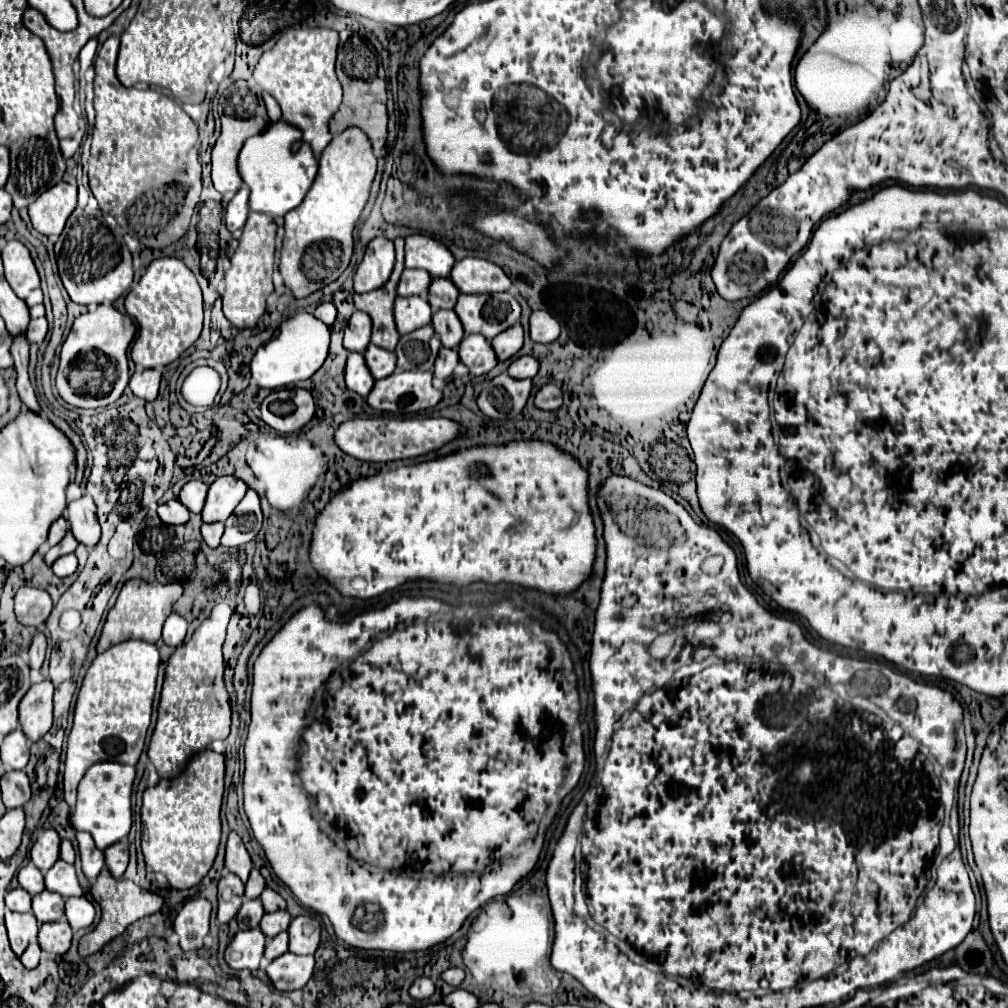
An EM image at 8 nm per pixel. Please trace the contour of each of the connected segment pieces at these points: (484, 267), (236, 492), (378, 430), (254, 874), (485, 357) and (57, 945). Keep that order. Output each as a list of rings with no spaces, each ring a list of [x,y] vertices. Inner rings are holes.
[[[476,257],[458,261],[452,267],[450,279],[460,293],[496,293],[508,291],[512,285],[508,275],[498,265]]]
[[[218,477],[208,489],[206,505],[202,509],[202,521],[204,523],[226,521],[226,517],[236,509],[236,505],[242,501],[246,491],[248,485],[242,479]]]
[[[422,417],[422,419],[354,419],[346,421],[336,429],[336,445],[362,461],[400,461],[400,459],[414,459],[426,455],[430,451],[440,449],[442,445],[458,439],[464,435],[464,429],[446,417]]]
[[[252,869],[252,871],[250,871],[250,877],[248,877],[248,881],[246,881],[246,893],[244,893],[246,899],[258,899],[260,893],[264,891],[264,887],[266,887],[264,877],[260,875],[258,869]]]
[[[466,335],[458,347],[460,361],[470,369],[470,375],[486,375],[498,363],[488,339],[480,335]]]
[[[66,919],[58,923],[44,923],[38,933],[38,943],[44,951],[52,951],[56,955],[62,955],[70,949],[72,941],[72,929]]]

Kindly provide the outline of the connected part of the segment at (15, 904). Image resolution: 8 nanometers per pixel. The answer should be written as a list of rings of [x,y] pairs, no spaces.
[[[12,889],[6,893],[6,907],[10,911],[18,911],[18,913],[28,913],[30,911],[30,893],[24,889]]]

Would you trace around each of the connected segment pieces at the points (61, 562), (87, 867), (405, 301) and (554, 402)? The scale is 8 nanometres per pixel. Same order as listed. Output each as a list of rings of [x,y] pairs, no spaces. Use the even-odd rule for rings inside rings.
[[[68,553],[68,555],[64,555],[64,557],[60,557],[60,559],[54,561],[52,571],[54,571],[58,577],[68,577],[68,575],[72,575],[72,573],[76,571],[76,565],[78,565],[76,555],[74,555],[74,553]]]
[[[76,833],[76,839],[78,839],[78,845],[80,845],[82,871],[90,881],[94,881],[104,867],[104,853],[100,849],[96,849],[90,833]]]
[[[398,297],[394,301],[394,321],[400,335],[412,333],[430,323],[432,309],[422,297]]]
[[[544,385],[534,397],[534,405],[542,411],[556,411],[562,405],[562,391],[556,385]]]

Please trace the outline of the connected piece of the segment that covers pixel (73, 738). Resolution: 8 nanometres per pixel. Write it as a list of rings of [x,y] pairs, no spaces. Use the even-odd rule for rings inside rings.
[[[130,639],[110,647],[88,667],[76,699],[74,725],[66,747],[64,797],[68,803],[76,801],[76,787],[90,765],[98,761],[138,763],[150,725],[158,665],[160,657],[154,643]]]

